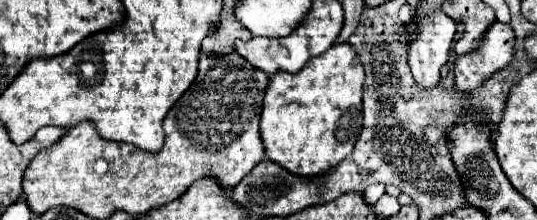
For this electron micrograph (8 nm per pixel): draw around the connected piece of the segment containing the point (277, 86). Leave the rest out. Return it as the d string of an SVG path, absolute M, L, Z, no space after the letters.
M350 42L334 44L300 72L276 72L264 96L260 134L266 156L300 176L324 174L342 162L362 130L362 86L366 74Z

